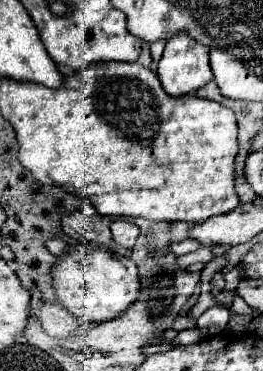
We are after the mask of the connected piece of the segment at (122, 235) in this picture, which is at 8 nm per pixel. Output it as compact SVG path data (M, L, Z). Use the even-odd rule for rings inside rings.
M113 221L111 223L111 233L113 233L113 241L123 247L123 249L133 249L137 237L139 237L139 227L135 223L129 221Z

